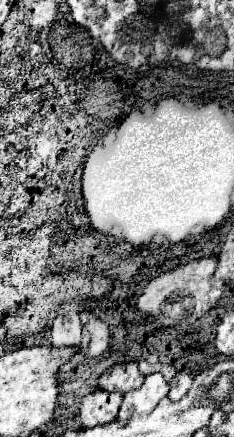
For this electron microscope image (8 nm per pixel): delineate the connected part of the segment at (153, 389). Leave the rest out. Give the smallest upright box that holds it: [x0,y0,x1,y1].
[118,373,170,421]

